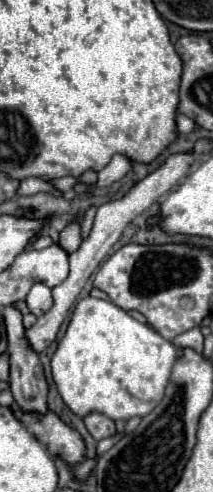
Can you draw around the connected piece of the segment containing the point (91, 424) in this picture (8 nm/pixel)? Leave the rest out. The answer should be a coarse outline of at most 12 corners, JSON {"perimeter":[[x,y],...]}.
{"perimeter":[[91,413],[85,421],[97,441],[117,433],[113,419]]}

